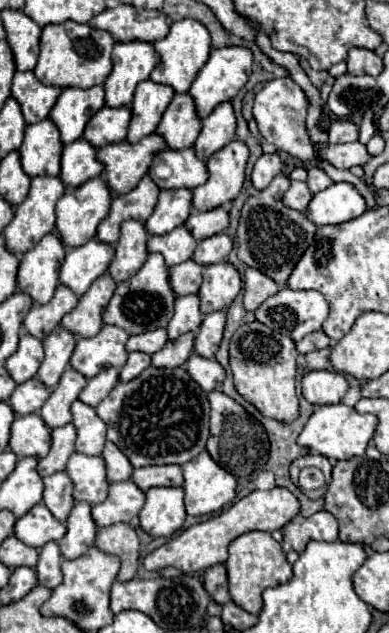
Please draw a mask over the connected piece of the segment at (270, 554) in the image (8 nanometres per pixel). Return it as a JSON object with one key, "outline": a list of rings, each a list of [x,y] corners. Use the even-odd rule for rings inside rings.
{"outline":[[[246,532],[228,546],[228,586],[230,598],[250,614],[262,610],[262,592],[270,586],[288,584],[292,580],[292,564],[286,560],[282,546],[268,532]]]}

